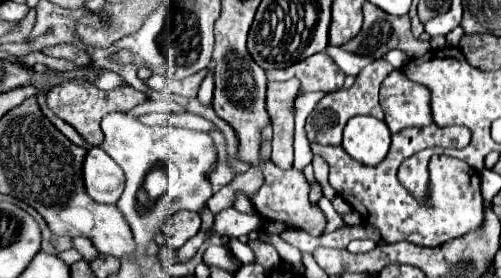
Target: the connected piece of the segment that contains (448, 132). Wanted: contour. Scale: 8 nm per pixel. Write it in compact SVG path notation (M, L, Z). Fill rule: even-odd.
M437 124L425 128L405 128L393 134L391 150L387 158L377 166L365 166L353 160L341 146L321 146L313 144L313 154L321 156L329 164L329 184L337 190L337 194L361 214L361 218L375 226L383 238L383 242L393 244L401 240L409 240L413 244L421 244L427 248L437 248L473 228L481 226L483 222L483 200L479 190L479 172L471 168L463 160L447 156L433 155L429 169L429 199L426 202L413 200L411 194L399 184L397 168L399 164L425 148L463 148L471 140L471 134L463 126L447 126L441 128Z

